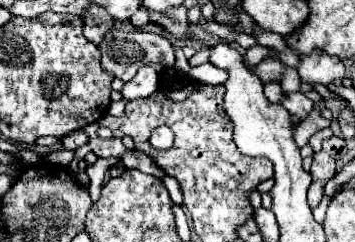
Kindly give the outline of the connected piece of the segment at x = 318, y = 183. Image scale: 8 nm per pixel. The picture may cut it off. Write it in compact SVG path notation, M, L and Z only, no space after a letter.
M327 151L313 153L313 165L311 165L309 173L313 177L309 189L317 189L317 191L309 191L311 193L309 199L311 199L311 205L319 205L325 183L335 175L335 159Z

